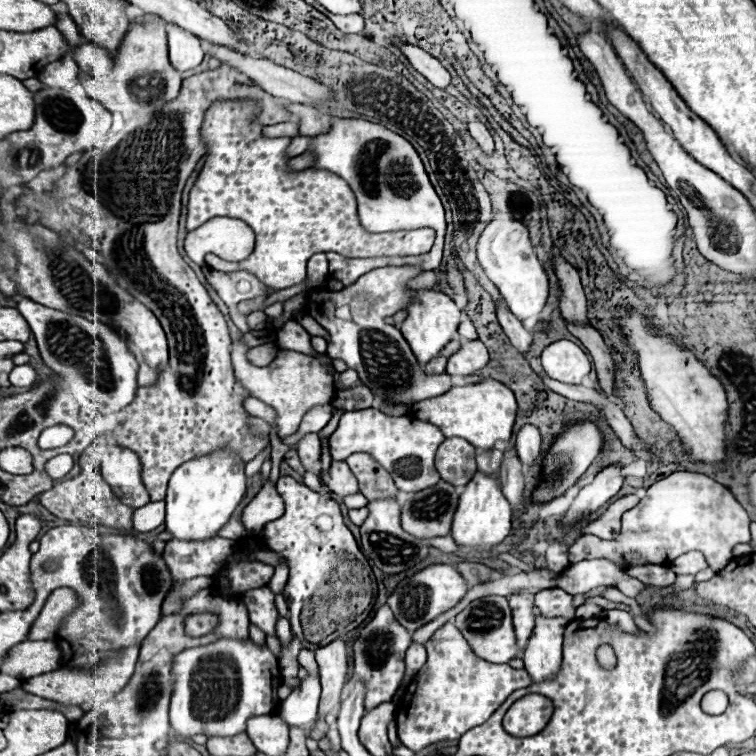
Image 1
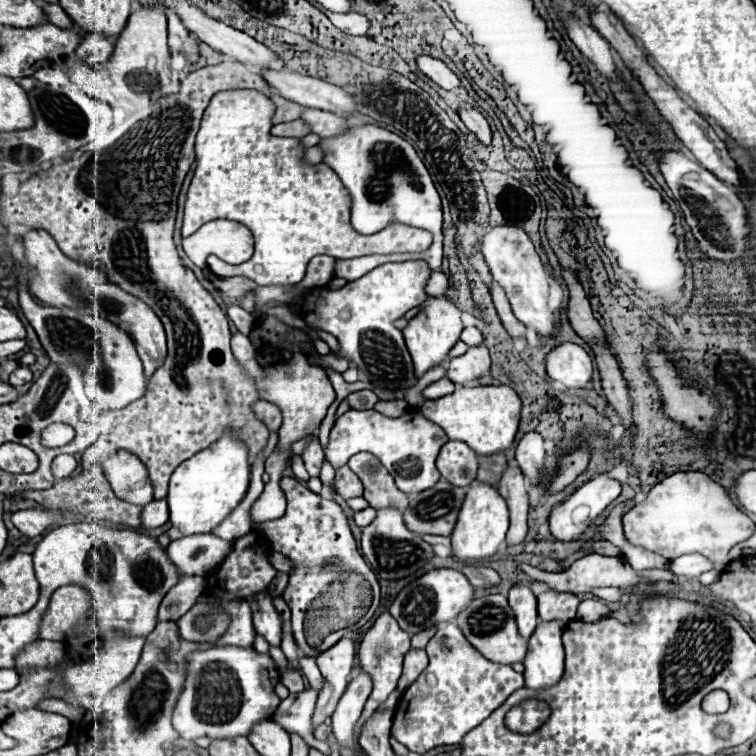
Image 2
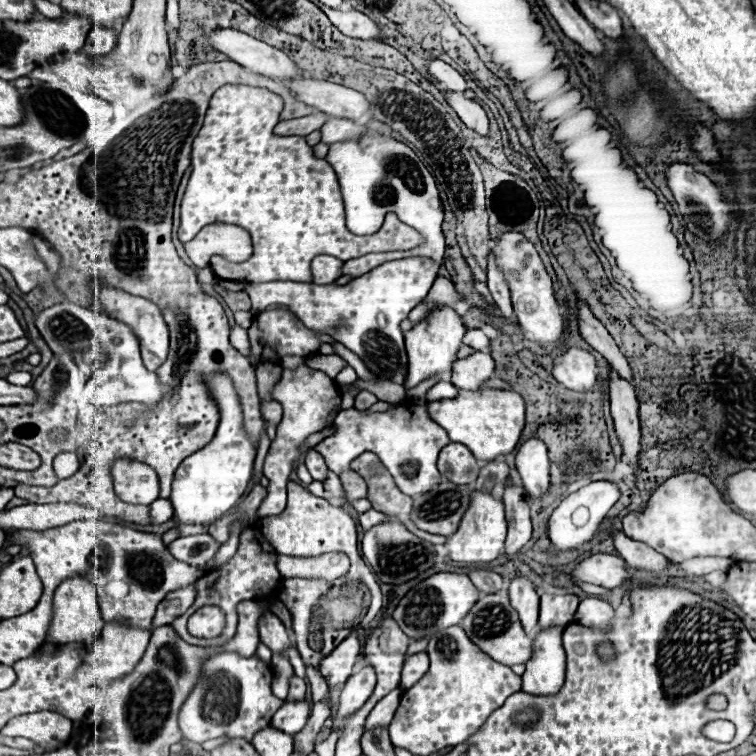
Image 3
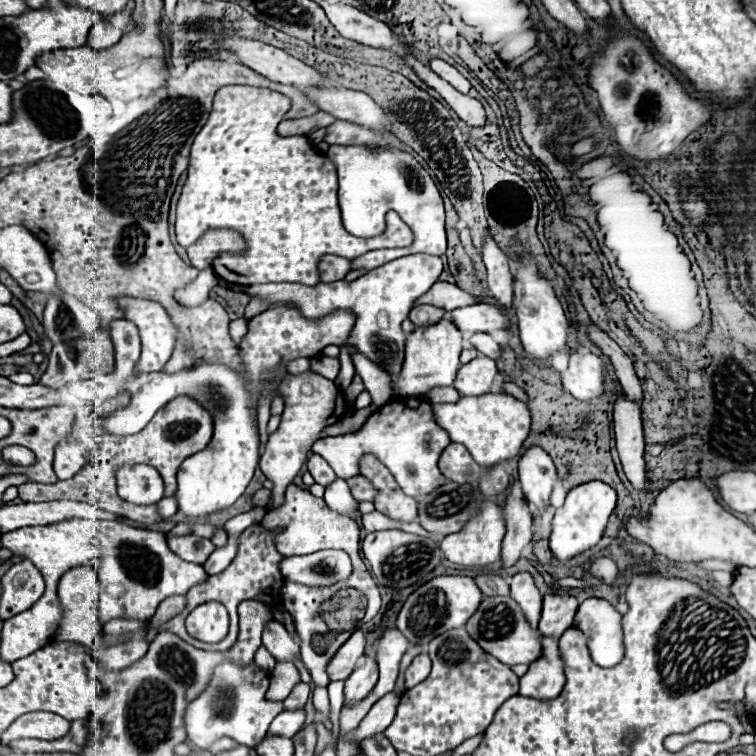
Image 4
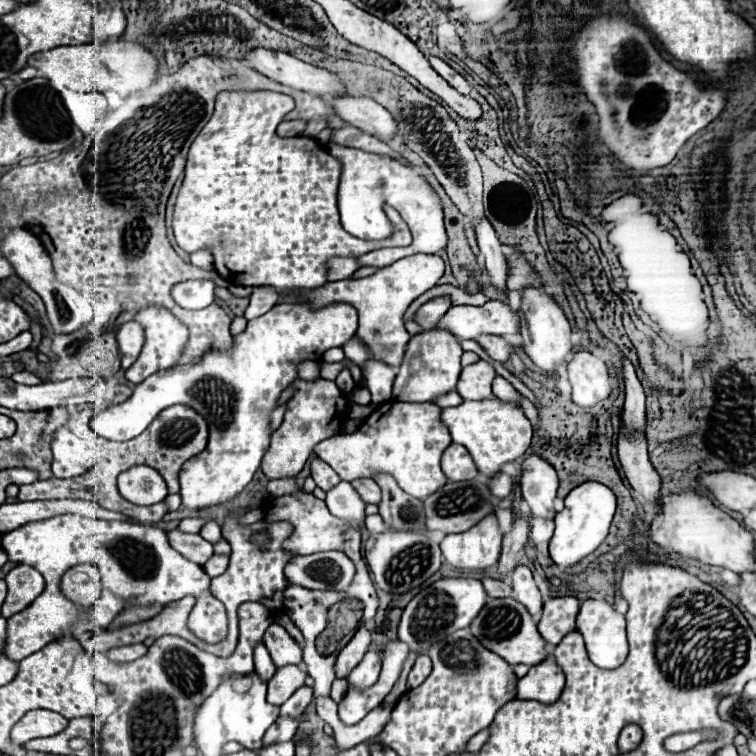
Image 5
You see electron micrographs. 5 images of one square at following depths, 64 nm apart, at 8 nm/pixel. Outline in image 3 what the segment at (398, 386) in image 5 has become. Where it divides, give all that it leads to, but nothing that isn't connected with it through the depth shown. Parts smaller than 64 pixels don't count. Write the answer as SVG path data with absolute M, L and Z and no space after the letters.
M432 306L432 312L426 320L414 324L414 328L410 332L404 334L406 338L406 352L408 352L408 376L404 380L404 388L416 388L420 382L432 378L432 376L440 376L442 380L450 380L452 374L452 364L458 360L458 348L462 346L462 338L464 338L466 330L460 322L460 316L446 306Z

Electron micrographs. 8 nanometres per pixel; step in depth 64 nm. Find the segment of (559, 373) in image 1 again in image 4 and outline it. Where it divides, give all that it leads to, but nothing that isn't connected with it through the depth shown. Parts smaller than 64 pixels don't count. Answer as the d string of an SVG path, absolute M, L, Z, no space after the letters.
M580 350L570 354L570 364L566 372L562 372L562 382L568 388L568 392L580 402L588 402L602 396L602 360L596 354Z

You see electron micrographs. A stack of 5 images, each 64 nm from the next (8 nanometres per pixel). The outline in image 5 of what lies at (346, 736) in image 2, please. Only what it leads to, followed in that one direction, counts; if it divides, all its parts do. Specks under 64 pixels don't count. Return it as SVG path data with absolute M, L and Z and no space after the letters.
M372 646L362 658L362 662L350 672L350 678L348 678L350 684L356 688L372 686L380 674L380 666L382 666L382 650L378 646Z

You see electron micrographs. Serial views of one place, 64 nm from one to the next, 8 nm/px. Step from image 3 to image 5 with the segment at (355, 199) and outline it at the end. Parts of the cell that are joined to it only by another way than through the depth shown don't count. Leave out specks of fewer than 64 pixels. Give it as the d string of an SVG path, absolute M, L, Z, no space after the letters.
M328 142L328 152L342 162L342 180L340 180L340 192L338 192L338 208L342 216L342 226L351 235L360 239L380 239L392 236L392 222L386 218L382 204L390 204L400 212L400 216L406 220L406 224L412 230L414 242L406 248L392 248L392 250L378 250L366 256L360 256L362 266L388 266L396 262L398 258L410 256L410 254L436 254L438 250L446 248L446 232L444 232L444 216L442 208L436 204L434 190L426 182L424 176L420 176L414 168L404 166L398 160L376 156L370 152L362 152L356 148L340 146L334 142Z

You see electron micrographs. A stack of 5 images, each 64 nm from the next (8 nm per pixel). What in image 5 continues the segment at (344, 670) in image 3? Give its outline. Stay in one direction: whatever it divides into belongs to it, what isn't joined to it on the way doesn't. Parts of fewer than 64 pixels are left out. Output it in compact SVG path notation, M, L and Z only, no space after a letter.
M358 628L358 632L354 634L354 638L348 642L348 646L344 646L344 650L340 652L340 658L336 660L336 676L338 678L346 678L350 674L350 670L364 658L364 654L368 652L372 638L370 632L366 628Z

